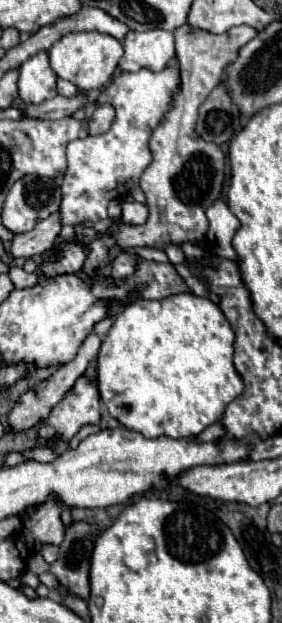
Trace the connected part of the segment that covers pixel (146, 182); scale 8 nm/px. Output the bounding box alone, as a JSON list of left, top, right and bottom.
[110,24,258,250]

